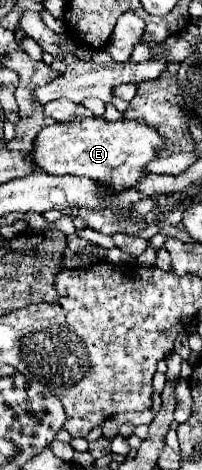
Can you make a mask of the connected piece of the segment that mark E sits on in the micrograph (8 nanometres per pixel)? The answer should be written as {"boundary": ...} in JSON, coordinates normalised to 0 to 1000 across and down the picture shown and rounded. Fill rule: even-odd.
{"boundary":[[[361,249],[342,262],[272,262],[252,270],[213,270],[163,300],[153,343],[193,364],[243,372],[391,372],[441,377],[460,385],[500,385],[500,394],[540,394],[540,402],[639,402],[658,398],[718,368],[718,351],[757,343],[777,321],[807,313],[807,291],[777,287],[767,274],[718,266],[708,257],[530,257],[510,249]]]}

